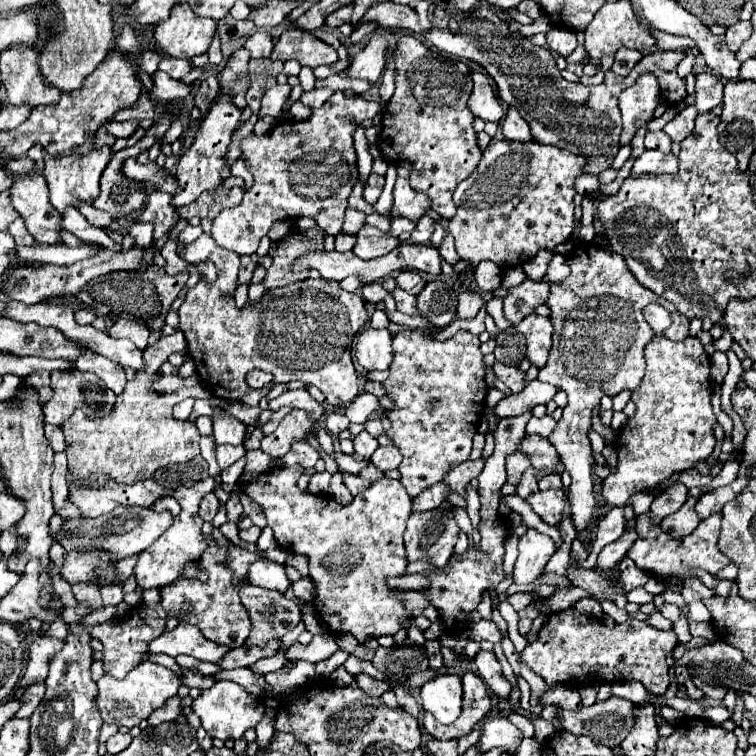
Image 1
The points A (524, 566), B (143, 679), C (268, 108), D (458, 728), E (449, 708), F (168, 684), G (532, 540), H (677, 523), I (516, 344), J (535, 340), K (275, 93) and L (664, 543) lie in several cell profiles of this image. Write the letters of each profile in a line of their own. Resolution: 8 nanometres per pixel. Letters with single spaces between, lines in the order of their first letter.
A G
B F
C K
D
E
H
I
J
L

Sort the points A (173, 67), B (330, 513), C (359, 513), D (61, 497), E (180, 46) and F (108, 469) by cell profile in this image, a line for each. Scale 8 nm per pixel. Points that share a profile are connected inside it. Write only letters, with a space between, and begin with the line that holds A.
A
B C
D
E
F

